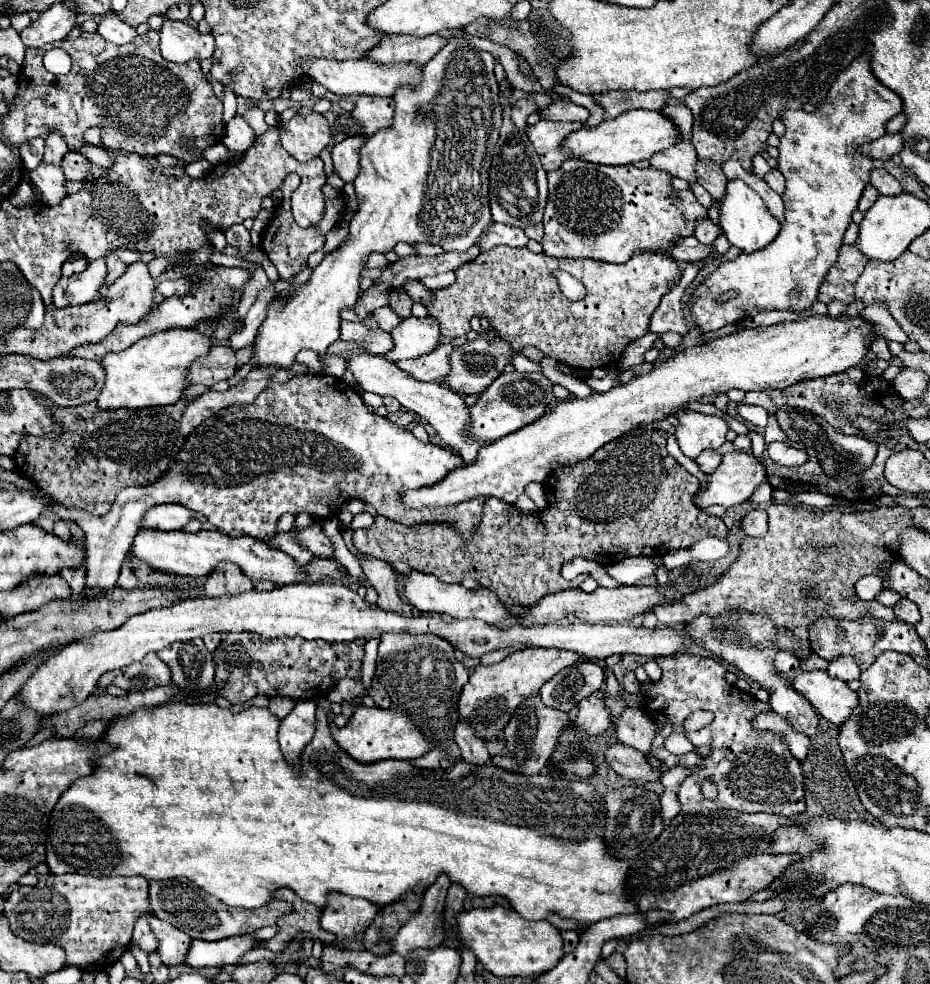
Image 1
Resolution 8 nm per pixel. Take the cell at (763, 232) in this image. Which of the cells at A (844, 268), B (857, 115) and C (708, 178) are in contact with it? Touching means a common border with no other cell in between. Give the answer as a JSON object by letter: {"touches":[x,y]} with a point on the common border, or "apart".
{"A":"apart","B":{"touches":[766,246]},"C":{"touches":[725,193]}}

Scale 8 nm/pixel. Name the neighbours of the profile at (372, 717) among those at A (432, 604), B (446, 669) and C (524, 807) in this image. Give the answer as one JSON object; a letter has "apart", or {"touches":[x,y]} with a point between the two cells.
{"A":"apart","B":{"touches":[417,728]},"C":{"touches":[353,757]}}

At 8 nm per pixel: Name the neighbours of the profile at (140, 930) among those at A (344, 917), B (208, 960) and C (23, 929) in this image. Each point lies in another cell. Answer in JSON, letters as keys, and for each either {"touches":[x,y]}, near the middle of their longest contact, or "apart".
{"A":"apart","B":"apart","C":{"touches":[134,924]}}

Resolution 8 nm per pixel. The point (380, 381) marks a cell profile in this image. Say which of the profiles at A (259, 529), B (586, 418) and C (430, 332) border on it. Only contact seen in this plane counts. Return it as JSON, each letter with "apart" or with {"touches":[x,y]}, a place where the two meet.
{"A":{"touches":[458,453]},"B":{"touches":[476,455]},"C":{"touches":[389,359]}}

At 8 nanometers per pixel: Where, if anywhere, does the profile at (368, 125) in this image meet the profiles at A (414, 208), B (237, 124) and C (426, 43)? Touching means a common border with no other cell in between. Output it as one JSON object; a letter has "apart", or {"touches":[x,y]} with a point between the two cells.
{"A":{"touches":[391,121]},"B":"apart","C":"apart"}

